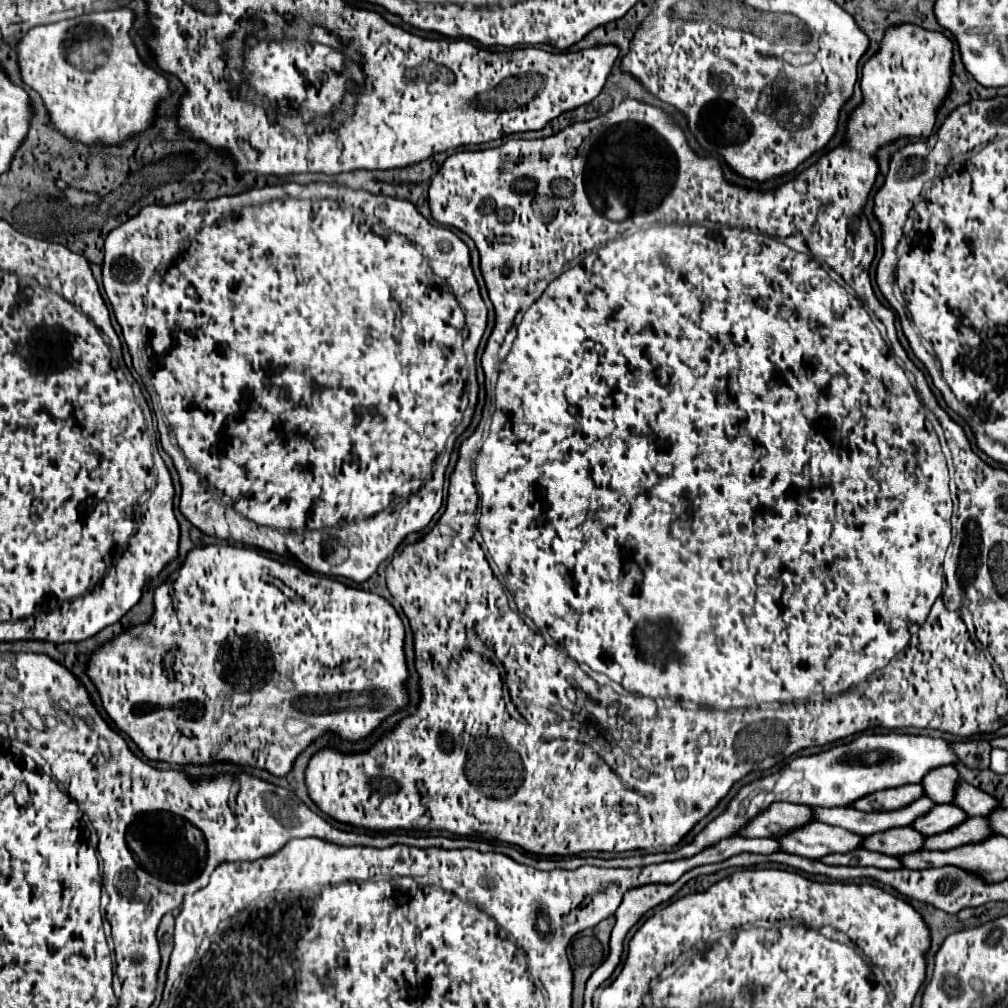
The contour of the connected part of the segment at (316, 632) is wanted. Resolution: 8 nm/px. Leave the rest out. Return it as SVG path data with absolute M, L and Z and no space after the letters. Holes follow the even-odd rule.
M210 545L192 549L186 555L186 561L180 571L176 571L164 585L154 591L154 615L146 625L132 627L128 633L112 639L102 649L96 649L90 663L88 675L100 691L102 705L112 721L130 735L130 739L140 747L148 759L158 759L166 763L208 763L208 761L232 761L238 765L252 765L266 769L278 777L284 777L296 759L312 739L320 737L326 729L338 733L342 739L362 739L366 737L382 719L392 715L396 709L404 707L408 695L404 691L404 681L408 677L404 661L404 625L396 609L380 595L368 593L356 587L348 587L336 579L306 573L298 565L280 563L272 557L264 557L246 547L234 545ZM286 719L300 719L306 723L306 729L298 735L290 735L284 729Z

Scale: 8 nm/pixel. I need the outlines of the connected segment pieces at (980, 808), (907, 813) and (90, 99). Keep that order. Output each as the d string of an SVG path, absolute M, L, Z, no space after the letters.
M962 781L960 787L956 787L956 799L952 799L952 805L964 809L964 813L968 813L968 815L986 817L992 809L998 807L998 801L994 797L990 797L988 793Z
M922 795L920 799L916 799L916 803L910 803L908 807L902 807L898 811L866 813L852 807L812 807L812 811L816 811L816 821L848 829L856 835L872 835L890 827L912 825L916 817L928 813L932 807L934 803Z
M130 9L88 13L68 21L38 25L30 29L18 43L22 81L42 95L52 123L70 139L82 143L102 141L108 145L118 145L132 133L144 131L152 123L154 107L166 95L168 81L140 61L128 35L132 21L134 13Z

